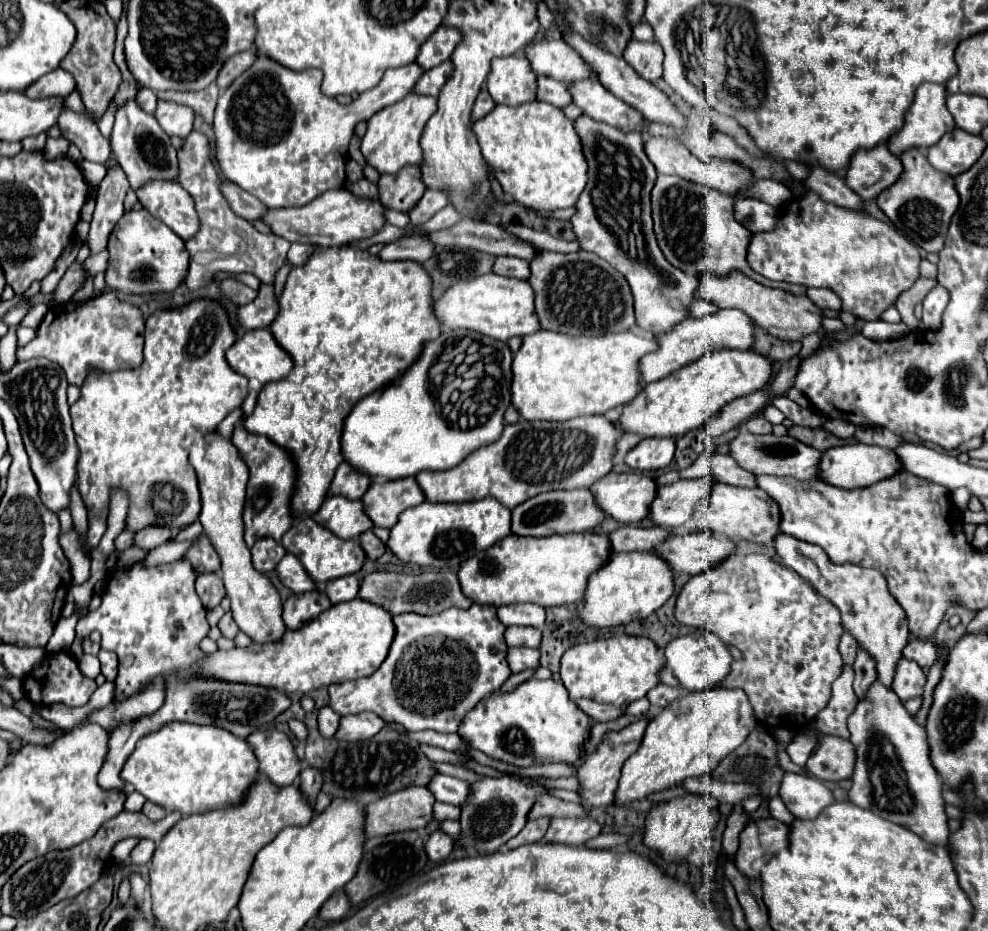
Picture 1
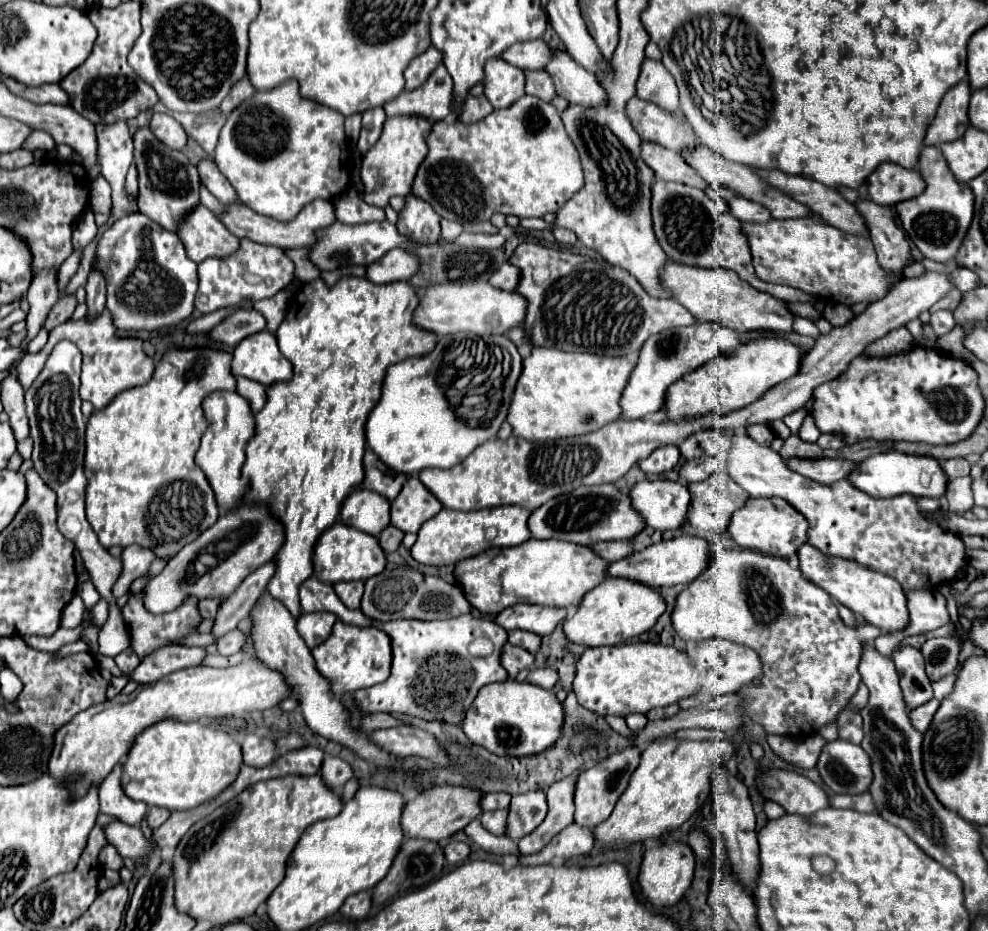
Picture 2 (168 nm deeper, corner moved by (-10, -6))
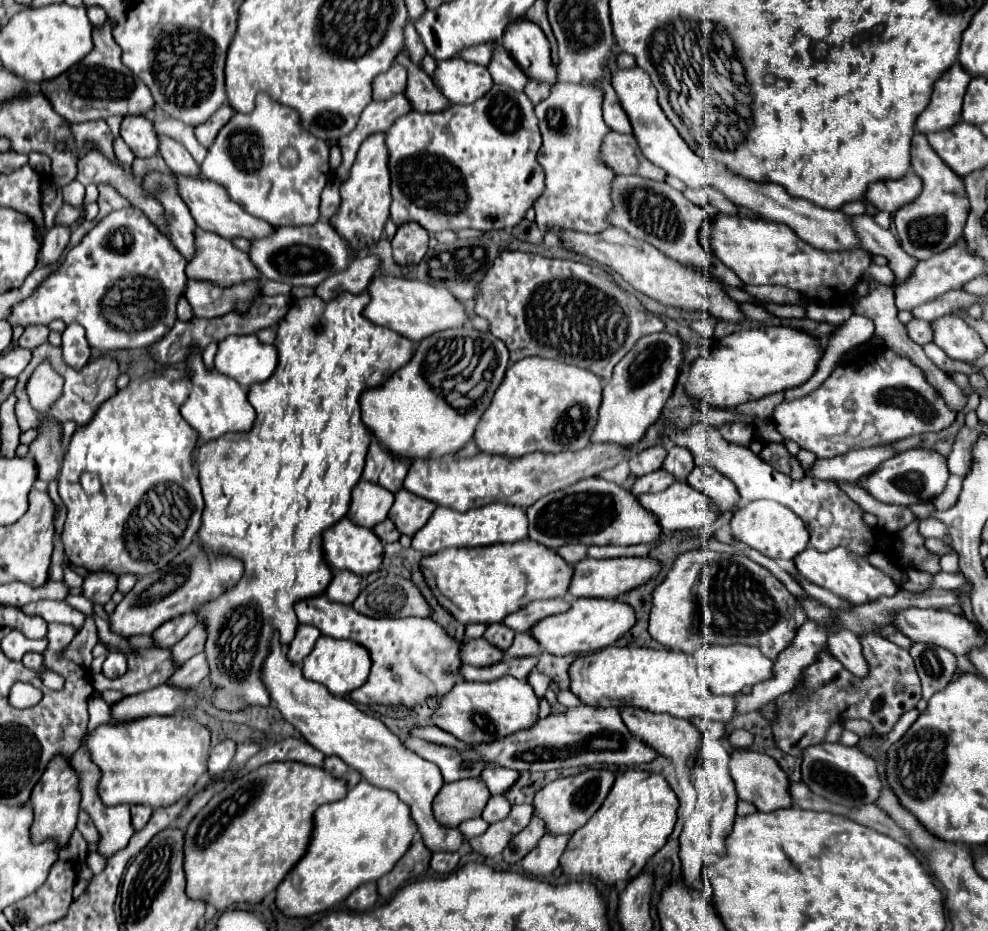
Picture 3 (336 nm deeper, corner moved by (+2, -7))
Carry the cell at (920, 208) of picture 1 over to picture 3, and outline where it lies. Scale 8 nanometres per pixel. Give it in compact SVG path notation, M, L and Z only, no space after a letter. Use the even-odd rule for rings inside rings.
M916 132L912 138L912 172L916 172L922 178L924 190L914 202L894 212L894 224L904 252L908 252L916 260L928 260L930 256L944 252L946 248L950 248L962 238L970 204L968 204L962 178L956 176L940 160L940 156L936 156L926 136L920 132Z

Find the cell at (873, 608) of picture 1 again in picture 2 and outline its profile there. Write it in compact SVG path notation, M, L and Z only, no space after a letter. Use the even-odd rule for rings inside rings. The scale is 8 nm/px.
M802 545L798 549L800 557L800 571L806 579L828 591L838 603L846 605L852 613L864 617L870 625L880 627L884 633L900 631L908 625L908 609L906 609L906 595L900 583L884 573L876 573L868 567L860 567L852 559L840 559L832 555L824 555L820 549L812 545Z

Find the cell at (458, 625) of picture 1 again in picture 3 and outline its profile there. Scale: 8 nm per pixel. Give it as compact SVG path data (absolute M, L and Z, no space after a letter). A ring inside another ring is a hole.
M324 594L304 598L294 604L296 616L302 624L312 624L324 636L348 638L368 648L372 658L372 672L364 686L350 692L350 700L364 706L404 706L414 708L426 698L440 700L448 690L460 682L460 648L464 640L452 638L444 626L434 620L420 618L368 618L358 614L352 606L334 604Z

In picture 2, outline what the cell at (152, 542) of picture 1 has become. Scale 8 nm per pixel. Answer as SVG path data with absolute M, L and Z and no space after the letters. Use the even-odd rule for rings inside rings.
M136 545L126 547L122 551L122 557L120 559L122 559L122 573L120 573L120 579L116 579L114 589L112 589L112 593L116 597L126 595L130 591L132 581L138 579L138 577L142 577L148 571L150 563L154 561L152 551L142 549L142 547L136 547Z

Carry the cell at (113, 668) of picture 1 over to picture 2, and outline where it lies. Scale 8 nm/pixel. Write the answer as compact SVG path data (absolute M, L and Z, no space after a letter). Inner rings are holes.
M124 651L124 653L116 655L114 661L116 661L116 665L120 667L122 673L132 673L140 665L140 657L134 651Z

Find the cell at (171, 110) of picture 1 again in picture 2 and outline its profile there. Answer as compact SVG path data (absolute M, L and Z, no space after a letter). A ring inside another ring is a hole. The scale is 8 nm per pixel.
M154 113L148 127L150 127L152 135L156 135L156 139L160 139L160 143L164 143L166 147L182 149L188 141L186 131L180 127L180 123L174 121L166 113Z

